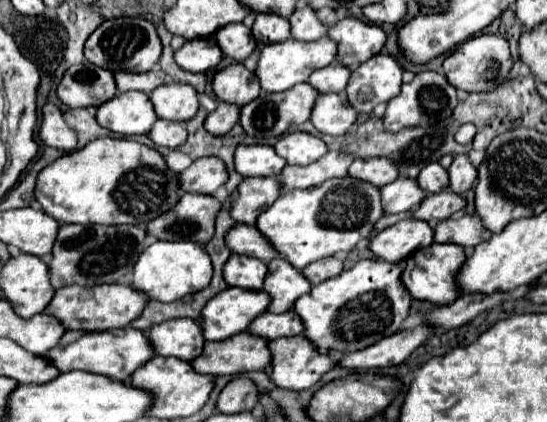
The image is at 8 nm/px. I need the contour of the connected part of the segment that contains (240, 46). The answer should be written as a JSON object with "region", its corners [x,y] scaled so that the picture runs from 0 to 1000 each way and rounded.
{"region":[[[420,55],[406,64],[395,78],[395,102],[406,116],[406,126],[424,135],[428,145],[446,145],[461,130],[468,111],[464,88],[457,83],[457,69],[446,55]]]}

